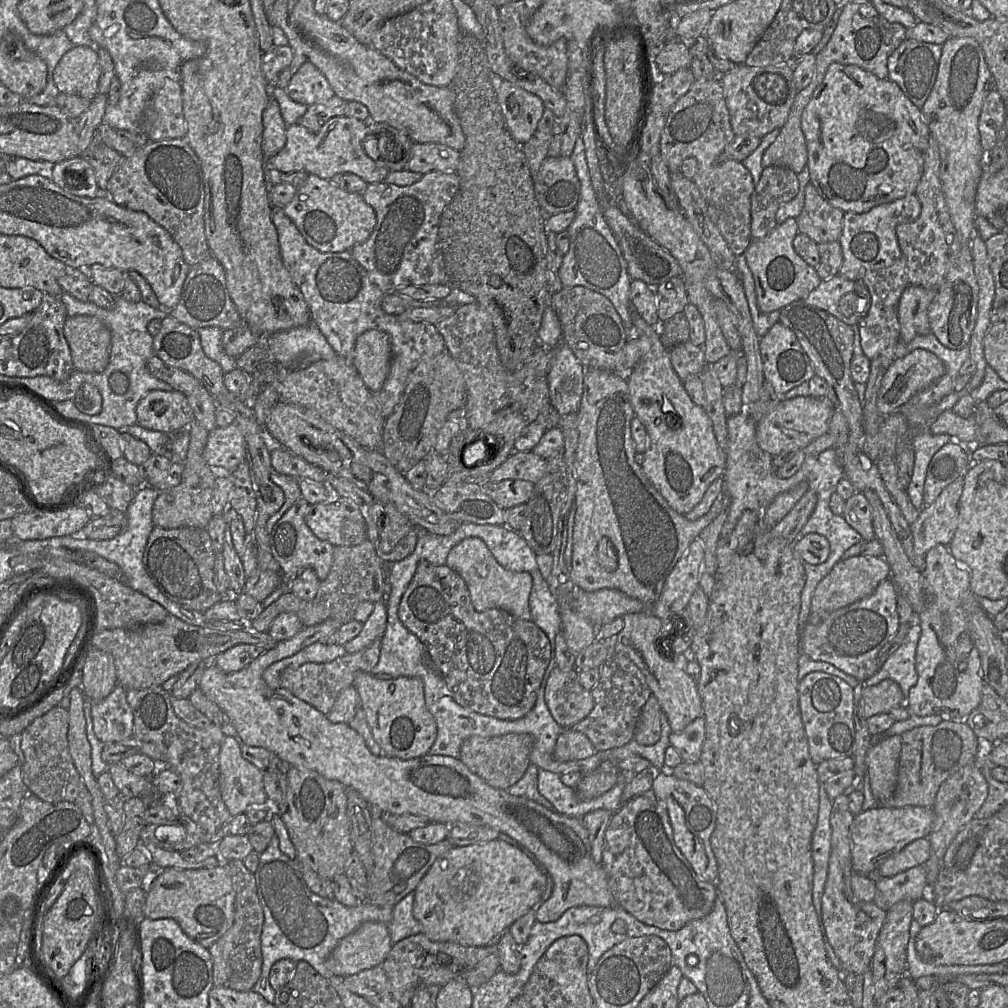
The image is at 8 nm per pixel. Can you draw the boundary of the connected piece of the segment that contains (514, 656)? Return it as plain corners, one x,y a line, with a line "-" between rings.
426,560
419,563
403,594
398,616
405,627
426,646
427,658
461,706
502,720
517,720
532,710
551,653
547,635
532,620
520,619
500,608
478,612
463,578
446,564
436,566

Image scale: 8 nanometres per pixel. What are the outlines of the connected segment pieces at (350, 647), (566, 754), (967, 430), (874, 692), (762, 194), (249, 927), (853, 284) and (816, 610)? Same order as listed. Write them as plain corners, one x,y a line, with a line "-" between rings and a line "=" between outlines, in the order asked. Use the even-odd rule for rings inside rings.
384,601
374,604
374,610
364,622
359,635
344,645
348,654
356,653
368,647
375,639
382,637
386,631
387,607
=
572,728
563,729
556,741
554,757
558,761
587,759
596,749
586,735
=
952,409
944,411
929,427
933,434
947,434
951,437
951,443
977,447
977,424
972,418
963,418
953,412
=
885,679
872,686
865,686
862,693
863,713
866,719
904,705
901,687
892,679
=
783,166
764,167
751,195
751,237
758,240
776,226
776,213
782,203
793,199
799,190
797,174
=
223,860
223,866
230,875
235,890
235,913
233,925
209,948
212,957
213,982
214,986
218,987
250,991
261,975
261,932
264,913
259,901
254,873
245,867
243,860
=
837,274
829,279
822,280
805,298
809,305
826,310
842,322
852,326
866,316
870,306
870,293
861,280
849,280
-
849,292
856,292
862,296
862,303
851,316
843,315
839,310
840,298
=
863,554
841,559
817,585
811,600
809,621
818,623
824,616
871,595
878,584
890,578
888,563
883,557

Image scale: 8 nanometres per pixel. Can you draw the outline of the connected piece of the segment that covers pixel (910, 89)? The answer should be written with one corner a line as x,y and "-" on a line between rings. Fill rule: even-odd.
906,38
888,57
889,79
919,108
935,83
942,50
941,44

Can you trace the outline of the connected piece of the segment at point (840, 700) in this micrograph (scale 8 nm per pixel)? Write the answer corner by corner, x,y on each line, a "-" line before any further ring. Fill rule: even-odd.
811,672
799,682
799,709
809,755
816,765
828,759
852,757
856,749
854,688
837,676

